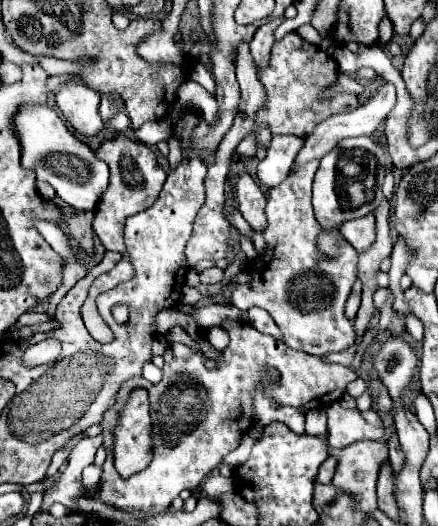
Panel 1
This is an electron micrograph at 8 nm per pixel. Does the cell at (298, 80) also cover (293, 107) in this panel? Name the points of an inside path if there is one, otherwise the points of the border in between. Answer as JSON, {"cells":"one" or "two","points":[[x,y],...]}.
{"cells":"one","points":[[290,94]]}

